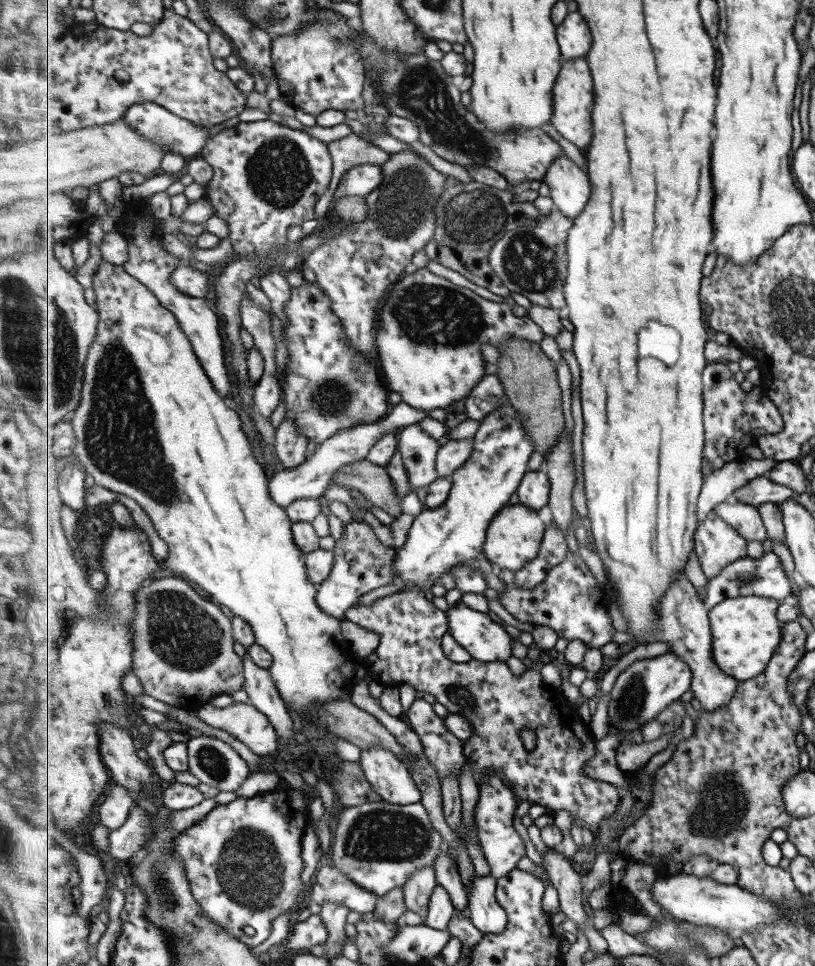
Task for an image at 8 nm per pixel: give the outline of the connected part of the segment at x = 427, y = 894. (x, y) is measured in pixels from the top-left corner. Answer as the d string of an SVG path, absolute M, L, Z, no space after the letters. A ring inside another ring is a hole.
M426 865L418 869L417 873L409 878L409 882L405 886L406 900L410 910L427 916L431 894L438 885L436 868Z

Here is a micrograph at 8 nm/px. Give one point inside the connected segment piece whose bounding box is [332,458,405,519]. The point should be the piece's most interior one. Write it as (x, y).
(372, 480)

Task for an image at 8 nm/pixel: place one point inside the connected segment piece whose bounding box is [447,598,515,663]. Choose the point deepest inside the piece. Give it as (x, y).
(487, 640)

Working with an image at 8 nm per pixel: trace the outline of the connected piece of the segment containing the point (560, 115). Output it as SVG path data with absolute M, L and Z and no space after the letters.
M588 56L565 60L565 68L558 78L555 88L556 116L553 118L553 126L579 149L593 145L597 128L594 122L596 108L596 82L594 82L593 68L590 67Z

